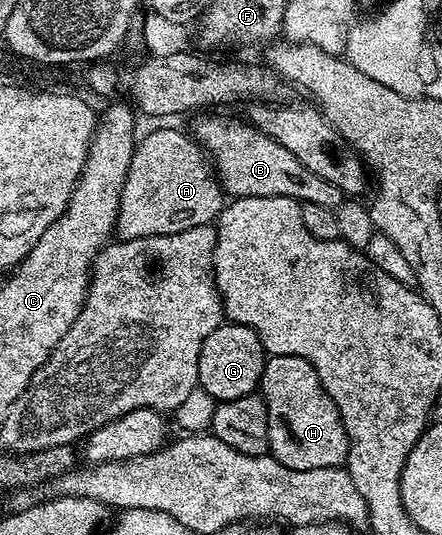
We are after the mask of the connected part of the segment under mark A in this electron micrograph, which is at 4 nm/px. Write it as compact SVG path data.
M170 124L163 130L154 130L137 139L132 156L132 164L128 168L128 176L124 180L124 188L118 205L118 219L114 221L113 233L121 241L175 234L188 228L208 226L217 223L224 205L224 191L217 173L206 153L189 133L173 130Z

